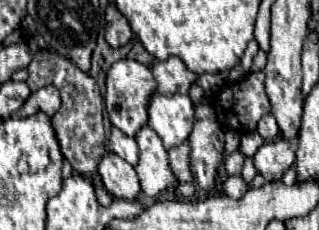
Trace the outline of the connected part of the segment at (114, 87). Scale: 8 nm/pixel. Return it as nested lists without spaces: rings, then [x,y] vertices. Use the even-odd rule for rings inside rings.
[[[121,59],[111,65],[107,71],[107,93],[105,93],[105,107],[109,113],[111,123],[121,129],[125,135],[135,137],[137,131],[147,125],[147,97],[157,91],[155,77],[149,65],[143,65],[133,59]]]

